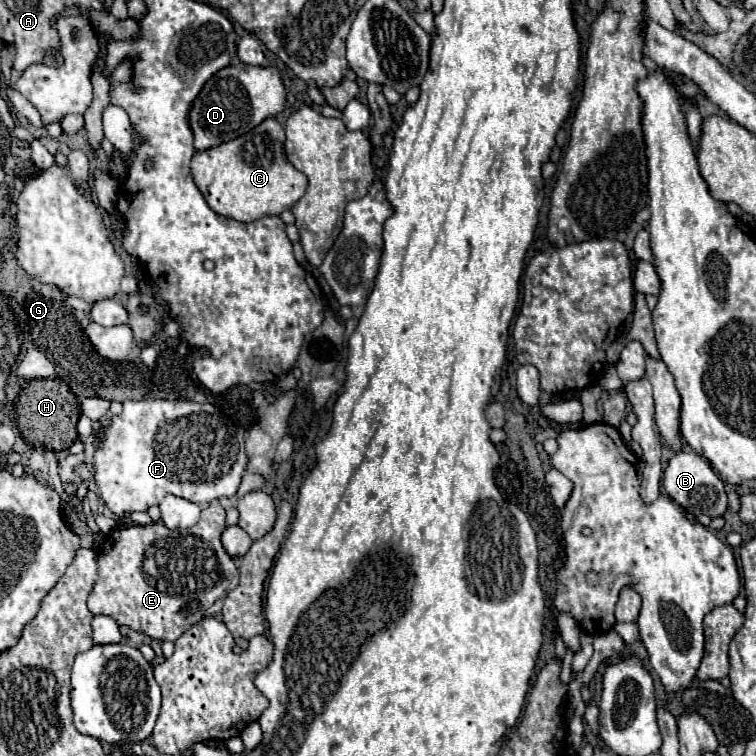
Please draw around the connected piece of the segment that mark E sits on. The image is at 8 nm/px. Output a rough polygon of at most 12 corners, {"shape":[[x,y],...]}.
{"shape":[[226,514],[110,532],[92,614],[156,640],[238,584]]}

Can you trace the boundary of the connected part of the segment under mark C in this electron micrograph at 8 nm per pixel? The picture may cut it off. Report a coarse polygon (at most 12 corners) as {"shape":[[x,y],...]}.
{"shape":[[266,118],[246,136],[192,158],[216,214],[280,216],[308,178]]}

